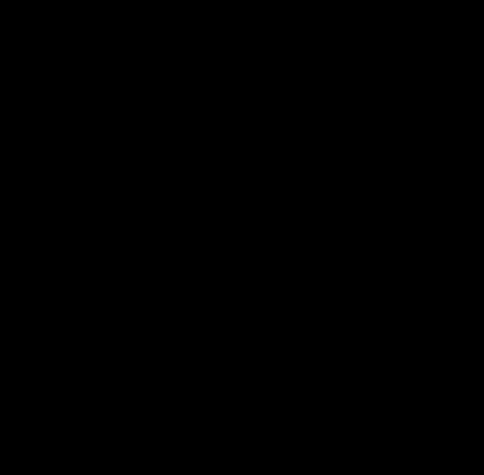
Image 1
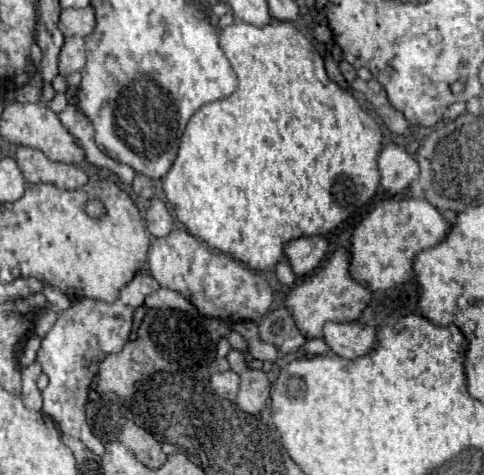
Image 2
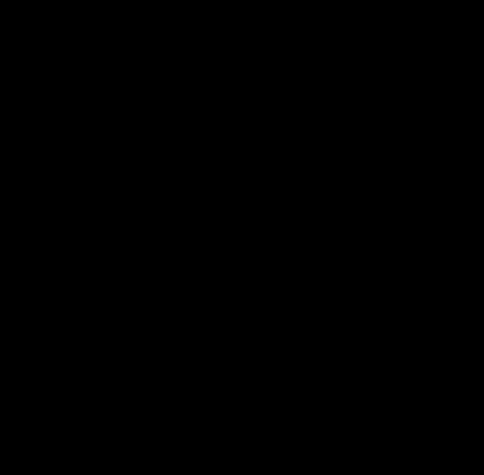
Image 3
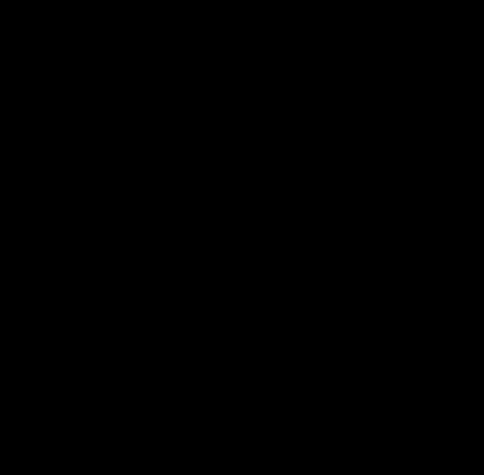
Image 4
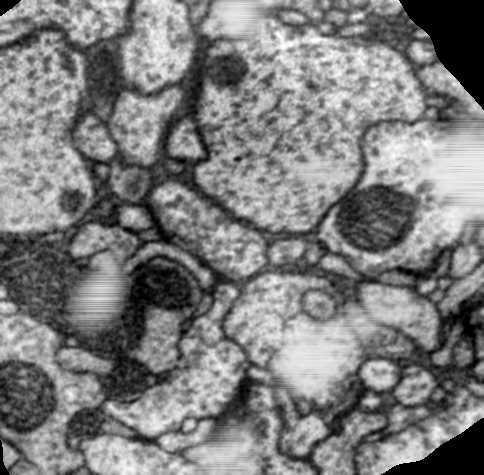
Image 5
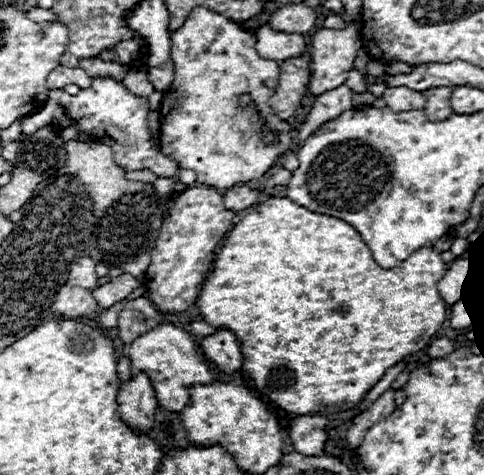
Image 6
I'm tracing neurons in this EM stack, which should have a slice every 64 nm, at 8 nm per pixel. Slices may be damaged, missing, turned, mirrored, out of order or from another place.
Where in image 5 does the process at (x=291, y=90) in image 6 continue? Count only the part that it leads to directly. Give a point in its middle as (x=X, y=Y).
(x=379, y=340)

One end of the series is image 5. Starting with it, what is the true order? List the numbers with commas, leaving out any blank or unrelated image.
5, 2, 6

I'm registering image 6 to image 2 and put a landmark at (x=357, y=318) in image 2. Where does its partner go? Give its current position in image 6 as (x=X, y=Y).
(x=157, y=400)

